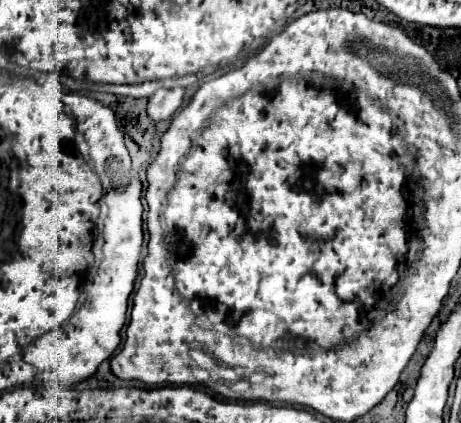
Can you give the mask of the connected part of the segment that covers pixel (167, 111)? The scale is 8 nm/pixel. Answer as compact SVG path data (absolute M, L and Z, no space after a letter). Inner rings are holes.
M158 89L150 101L148 101L148 115L154 121L166 121L172 119L172 115L182 107L184 103L184 89Z

